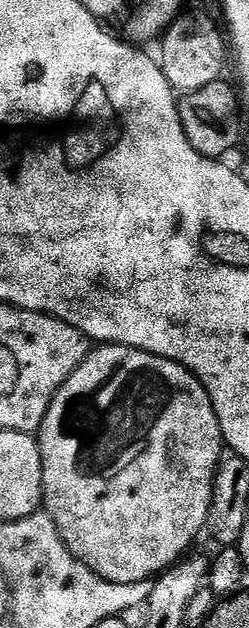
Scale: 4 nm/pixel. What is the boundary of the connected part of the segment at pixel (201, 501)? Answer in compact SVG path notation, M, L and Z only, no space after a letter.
M106 345L94 348L85 356L85 362L61 384L39 430L39 444L43 459L44 508L57 525L63 543L91 571L111 583L126 585L149 581L176 566L181 556L189 549L189 544L206 528L209 508L213 498L213 479L217 476L217 464L221 458L223 438L215 407L201 386L200 379L179 361L168 361L166 357L156 357L142 349L132 349L126 345Z

